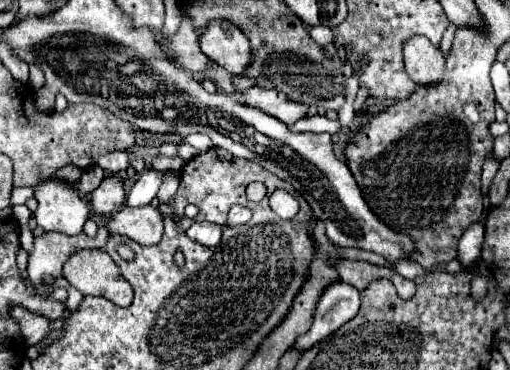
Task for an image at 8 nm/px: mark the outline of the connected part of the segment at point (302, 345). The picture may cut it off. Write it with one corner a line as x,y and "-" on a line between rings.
335,282
321,296
309,332
297,338
295,346
299,350
315,346
319,340
327,338
345,322
349,322
357,312
359,312
359,290
345,282

